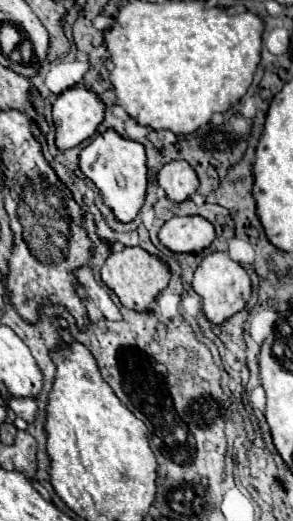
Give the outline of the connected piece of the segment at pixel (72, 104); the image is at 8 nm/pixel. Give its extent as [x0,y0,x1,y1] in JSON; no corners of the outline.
[52,86,104,150]

